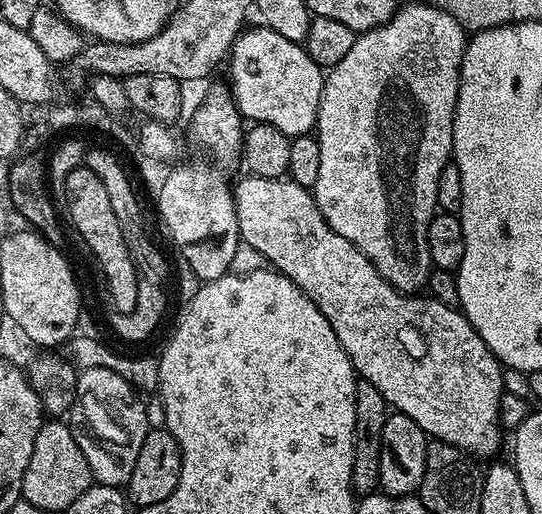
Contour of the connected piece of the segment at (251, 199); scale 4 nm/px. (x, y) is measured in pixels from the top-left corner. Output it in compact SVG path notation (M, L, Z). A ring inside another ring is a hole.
M244 175L240 182L235 182L232 198L236 204L236 218L240 228L241 242L254 247L254 251L262 254L265 262L271 268L275 269L277 273L290 278L313 301L318 307L318 311L322 311L322 315L326 315L326 319L334 327L334 335L338 335L338 343L342 343L342 347L346 351L348 358L352 360L352 365L355 367L357 374L363 380L370 382L384 396L385 401L388 402L395 412L405 413L407 417L414 419L414 423L418 423L418 427L422 427L422 431L428 434L429 438L457 445L458 448L464 450L469 455L475 455L477 458L492 457L499 451L502 426L500 416L498 415L498 407L500 406L500 397L505 393L504 369L499 359L490 351L490 347L486 347L486 343L482 343L478 331L474 331L474 327L464 318L464 314L460 312L459 308L438 303L428 295L405 295L400 290L394 288L376 270L372 260L361 249L357 249L354 243L350 243L350 239L342 239L342 235L338 235L325 223L322 211L318 211L316 206L315 196L296 181L279 177Z

